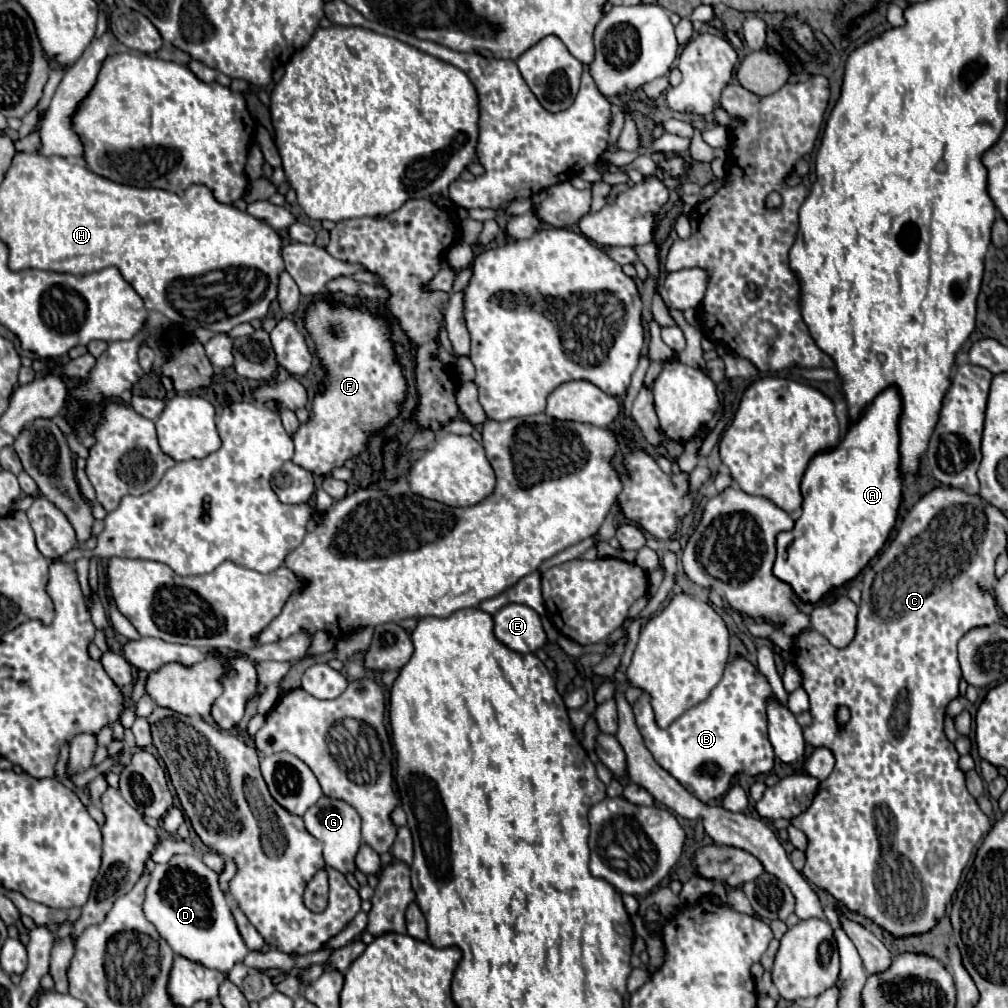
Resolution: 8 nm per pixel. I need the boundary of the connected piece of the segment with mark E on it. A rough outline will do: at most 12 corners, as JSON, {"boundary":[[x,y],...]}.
{"boundary":[[528,605],[494,613],[494,635],[518,653],[546,643]]}

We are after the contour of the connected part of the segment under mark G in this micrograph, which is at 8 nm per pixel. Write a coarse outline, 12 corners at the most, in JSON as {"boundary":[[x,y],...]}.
{"boundary":[[320,797],[304,815],[326,865],[352,873],[360,815]]}

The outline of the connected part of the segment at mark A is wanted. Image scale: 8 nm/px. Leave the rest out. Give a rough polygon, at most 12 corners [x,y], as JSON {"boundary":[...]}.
{"boundary":[[900,395],[818,453],[774,575],[802,603],[852,581],[902,501]]}

